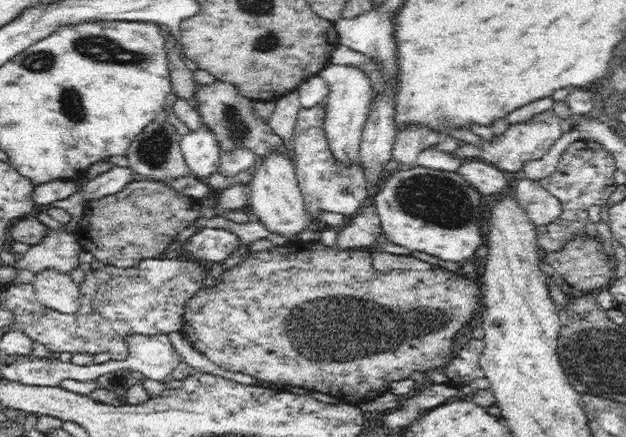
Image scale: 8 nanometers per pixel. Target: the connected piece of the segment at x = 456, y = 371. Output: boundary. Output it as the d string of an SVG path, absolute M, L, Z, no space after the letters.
M473 338L466 343L452 360L444 366L444 373L448 377L450 386L460 387L472 382L475 378L485 376L482 367L480 367L479 358L484 348L482 339Z

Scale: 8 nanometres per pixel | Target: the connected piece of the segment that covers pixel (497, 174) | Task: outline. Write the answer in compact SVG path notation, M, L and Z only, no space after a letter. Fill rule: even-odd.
M485 161L462 163L457 172L483 196L502 193L509 186L504 171Z

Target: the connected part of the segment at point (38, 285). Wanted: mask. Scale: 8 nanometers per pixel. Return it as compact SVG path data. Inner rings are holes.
M42 270L35 274L33 287L36 298L43 304L44 308L51 308L64 314L78 312L80 306L80 286L72 281L70 274L62 274L57 270Z

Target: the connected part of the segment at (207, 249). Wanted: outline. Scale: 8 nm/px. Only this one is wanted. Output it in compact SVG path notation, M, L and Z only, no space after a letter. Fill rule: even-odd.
M203 228L183 245L186 258L200 262L223 263L239 247L238 236L222 228Z

